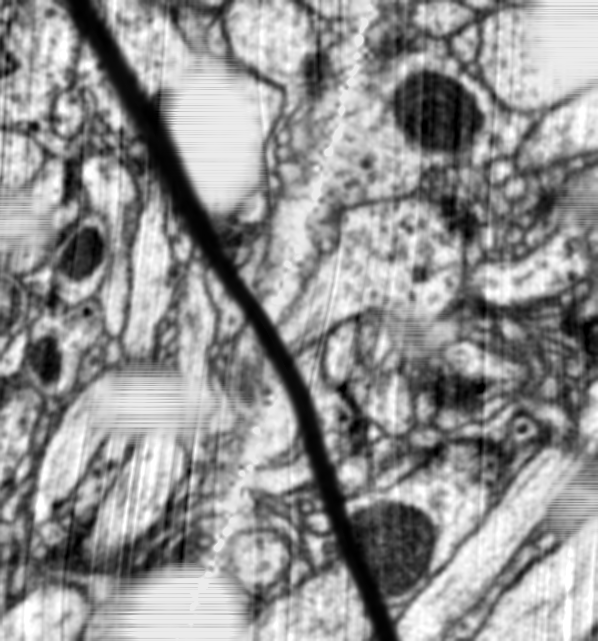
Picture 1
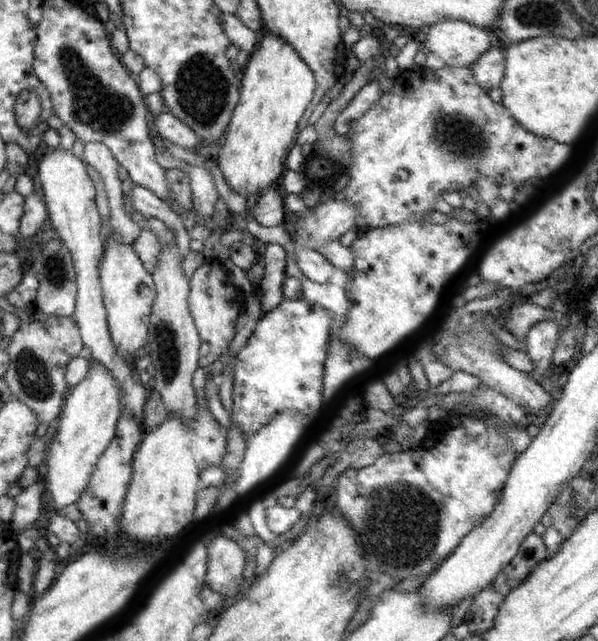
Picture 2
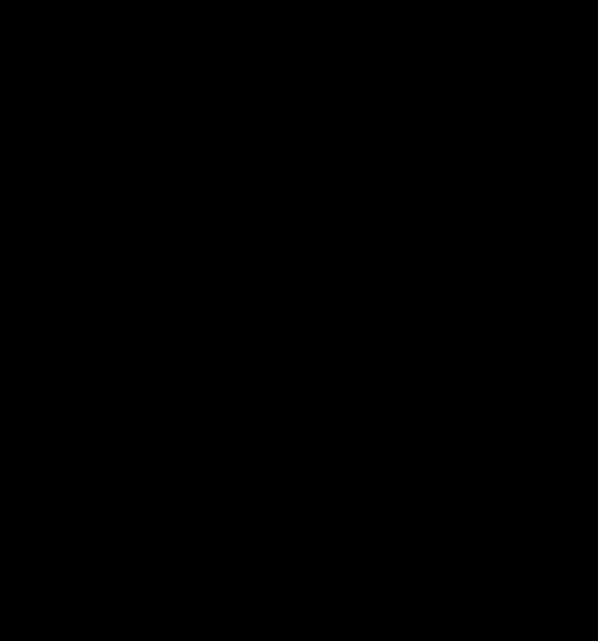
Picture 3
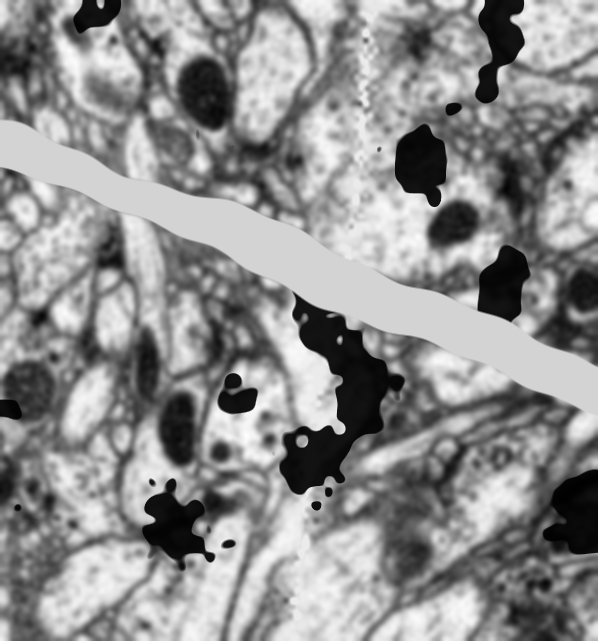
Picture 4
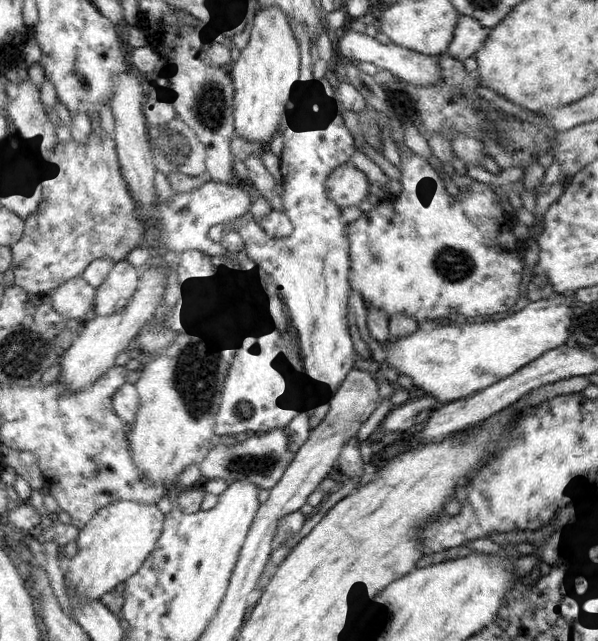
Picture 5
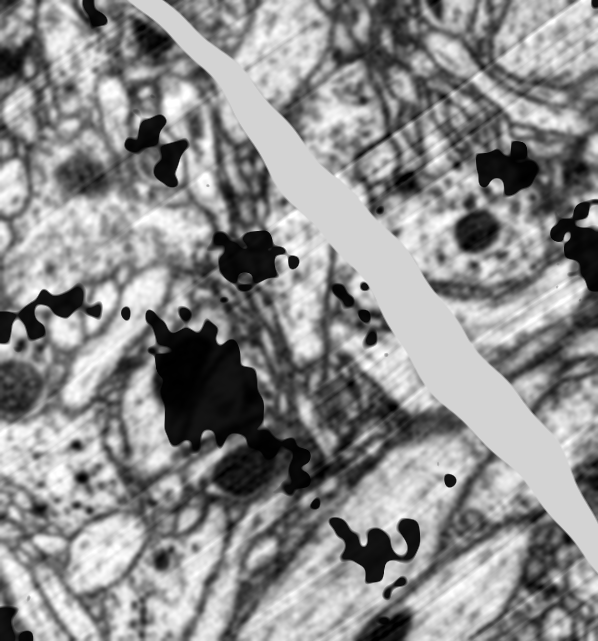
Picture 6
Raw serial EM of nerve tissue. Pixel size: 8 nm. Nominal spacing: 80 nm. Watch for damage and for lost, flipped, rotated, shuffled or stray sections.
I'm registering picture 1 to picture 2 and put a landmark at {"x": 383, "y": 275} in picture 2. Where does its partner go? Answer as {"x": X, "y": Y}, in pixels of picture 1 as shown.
{"x": 359, "y": 245}

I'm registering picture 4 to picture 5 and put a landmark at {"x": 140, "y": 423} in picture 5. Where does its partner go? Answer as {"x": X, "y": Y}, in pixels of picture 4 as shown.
{"x": 133, "y": 463}

